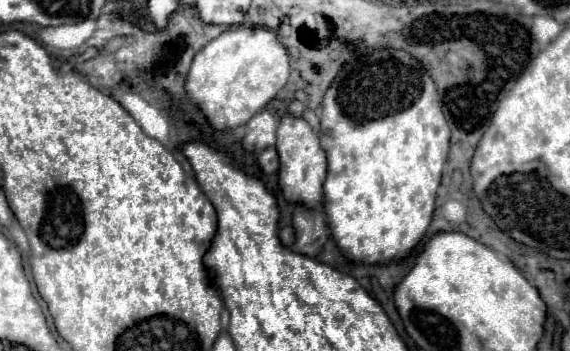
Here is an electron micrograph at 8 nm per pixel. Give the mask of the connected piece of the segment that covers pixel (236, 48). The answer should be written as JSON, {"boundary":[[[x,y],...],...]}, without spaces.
{"boundary":[[[238,27],[238,29],[224,31],[222,35],[212,39],[206,47],[202,47],[196,53],[192,67],[190,67],[190,73],[186,77],[184,89],[186,89],[188,99],[198,107],[198,111],[206,117],[206,121],[210,123],[210,127],[214,131],[232,131],[232,129],[244,125],[260,109],[264,109],[278,95],[278,91],[286,85],[288,75],[290,75],[288,53],[278,43],[274,31]]]}

